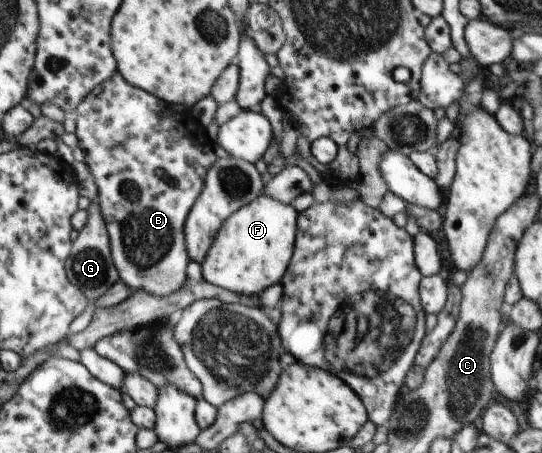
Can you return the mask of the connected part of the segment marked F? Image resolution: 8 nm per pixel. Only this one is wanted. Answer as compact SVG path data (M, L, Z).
M262 192L224 221L201 264L203 278L245 295L261 293L281 282L293 255L298 215L291 203L280 202Z

